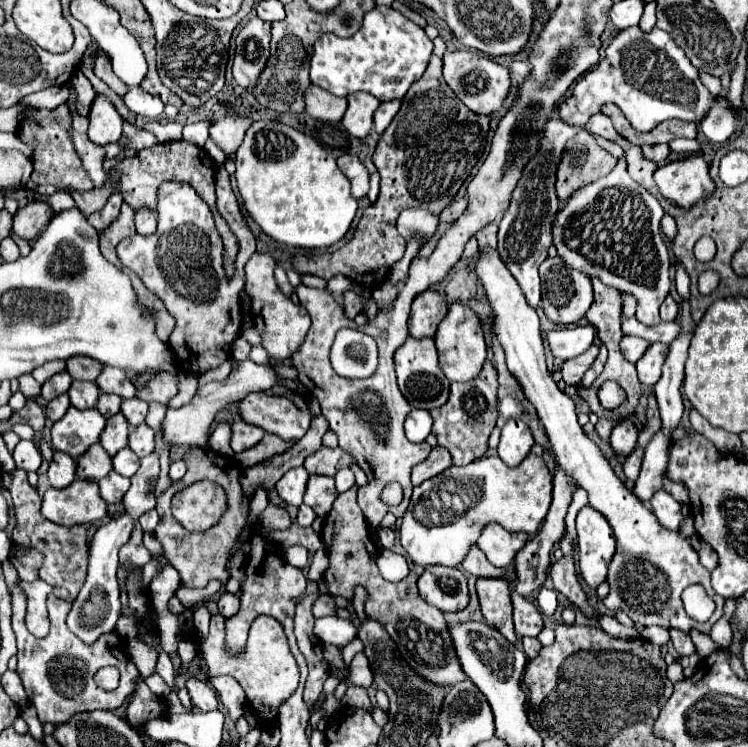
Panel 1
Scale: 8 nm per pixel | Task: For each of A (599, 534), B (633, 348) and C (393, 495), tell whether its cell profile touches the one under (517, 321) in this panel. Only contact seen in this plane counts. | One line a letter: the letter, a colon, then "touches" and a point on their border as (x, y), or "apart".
A: touches (611, 531)
B: apart
C: apart

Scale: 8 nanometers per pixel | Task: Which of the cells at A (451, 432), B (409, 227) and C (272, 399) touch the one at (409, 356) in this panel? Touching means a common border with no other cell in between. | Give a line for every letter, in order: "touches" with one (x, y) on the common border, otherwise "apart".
A: touches (446, 399)
B: apart
C: apart

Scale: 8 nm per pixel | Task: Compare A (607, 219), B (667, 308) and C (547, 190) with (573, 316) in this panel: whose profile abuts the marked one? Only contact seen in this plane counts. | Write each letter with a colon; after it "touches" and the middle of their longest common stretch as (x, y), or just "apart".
A: touches (574, 268)
B: apart
C: touches (539, 281)

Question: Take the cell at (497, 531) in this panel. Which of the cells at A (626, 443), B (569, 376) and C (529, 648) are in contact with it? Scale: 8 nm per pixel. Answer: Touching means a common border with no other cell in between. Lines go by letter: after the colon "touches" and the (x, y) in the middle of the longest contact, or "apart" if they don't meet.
A: apart
B: apart
C: apart

